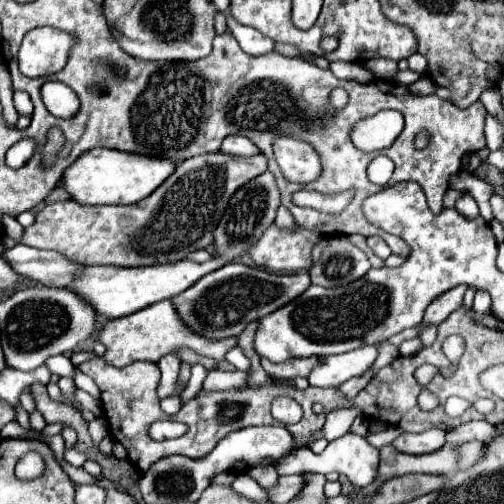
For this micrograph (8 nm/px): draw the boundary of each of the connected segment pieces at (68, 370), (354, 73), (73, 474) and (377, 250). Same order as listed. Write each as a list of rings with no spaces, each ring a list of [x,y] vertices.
[[[65,355],[51,357],[45,365],[51,369],[51,373],[57,373],[57,375],[61,375],[61,377],[69,377],[69,379],[73,379],[73,375],[75,375],[75,373],[73,373],[75,367],[73,367],[73,363],[69,361],[69,357],[65,357]]]
[[[335,61],[329,65],[329,69],[333,71],[333,75],[337,79],[353,79],[353,81],[359,81],[359,83],[369,83],[373,81],[373,73],[369,73],[365,67],[357,65],[357,63],[341,63],[341,61]]]
[[[63,463],[61,467],[75,483],[81,483],[81,485],[95,485],[97,483],[97,479],[93,475],[89,475],[85,469],[77,469],[77,467],[69,465],[69,463]]]
[[[373,235],[373,237],[367,237],[367,245],[373,249],[373,253],[381,259],[387,259],[391,255],[391,249],[387,247],[387,243],[379,237],[379,235]]]

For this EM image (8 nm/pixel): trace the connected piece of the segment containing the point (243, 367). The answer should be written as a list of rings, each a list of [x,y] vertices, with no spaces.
[[[235,347],[233,351],[229,351],[229,353],[227,353],[227,361],[229,361],[229,363],[233,363],[239,371],[245,371],[245,373],[249,373],[249,371],[251,371],[249,359],[241,353],[241,349],[239,349],[239,347]]]

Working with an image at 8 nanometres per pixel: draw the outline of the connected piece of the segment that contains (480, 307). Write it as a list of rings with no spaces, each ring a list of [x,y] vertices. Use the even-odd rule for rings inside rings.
[[[477,291],[475,293],[473,311],[477,311],[477,313],[491,313],[491,297],[489,297],[487,291]]]

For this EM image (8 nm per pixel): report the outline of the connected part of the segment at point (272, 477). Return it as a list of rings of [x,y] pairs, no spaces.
[[[274,465],[251,467],[245,469],[245,473],[247,473],[249,477],[253,477],[265,491],[273,489],[273,487],[277,485],[277,479],[279,479]]]

